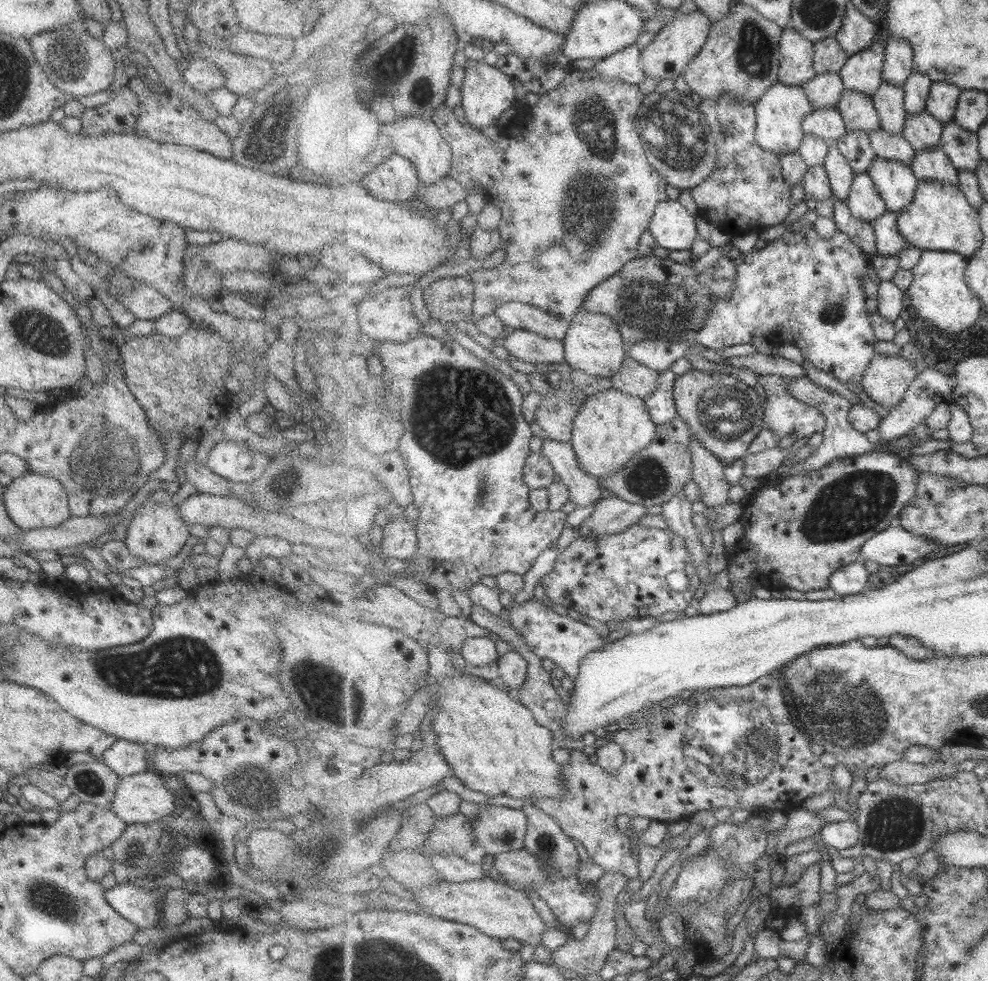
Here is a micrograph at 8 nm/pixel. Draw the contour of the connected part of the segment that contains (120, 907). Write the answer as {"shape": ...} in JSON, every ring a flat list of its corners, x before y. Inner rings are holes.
{"shape":[[125,881,105,889,104,897,117,914,139,929,159,924,157,910,161,902,152,890]]}

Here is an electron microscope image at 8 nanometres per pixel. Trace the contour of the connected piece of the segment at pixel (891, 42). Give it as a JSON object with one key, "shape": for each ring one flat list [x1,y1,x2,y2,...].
{"shape":[[890,38,884,40,886,62,883,79,894,85,904,85,916,69,914,50,907,40]]}

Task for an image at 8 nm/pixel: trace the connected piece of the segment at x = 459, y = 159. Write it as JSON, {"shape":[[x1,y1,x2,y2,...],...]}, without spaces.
{"shape":[[592,69,580,72,573,71,557,89,551,93,540,97,539,102,531,107,531,122,525,122,521,126,512,127,504,136,492,140,488,134,483,134,482,129,473,127,467,121,459,122,457,114,446,104,435,112,432,120,442,131,443,138,450,143,453,149,452,167,449,175,455,180,461,182,469,192,480,191,485,194,486,202,495,206,500,206,503,218,498,231,504,238,504,250,506,255,501,264,492,269,473,270,467,278,474,282,476,288,476,301,474,304,474,314,477,318,482,318,484,314,493,314,497,305,504,302,515,301,525,304,531,304,548,312,551,316,559,317,567,322,571,322,578,310,583,308,584,302,588,296,602,282,609,280,614,274,617,274,628,262,640,257,639,245,643,233,650,227,652,218,655,216,658,204,667,200,667,180,659,175,650,163,646,153,646,147,643,144,642,135,635,126,639,108,643,105,646,95,641,92,639,86,627,84,625,82,609,82,601,78,601,74,595,74]]}

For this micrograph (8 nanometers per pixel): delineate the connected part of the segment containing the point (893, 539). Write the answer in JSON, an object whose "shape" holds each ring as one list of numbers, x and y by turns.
{"shape":[[896,523,863,546,860,561,866,563,871,560,883,566,899,566,913,564,917,558,938,552,942,550,935,542,908,532]]}

